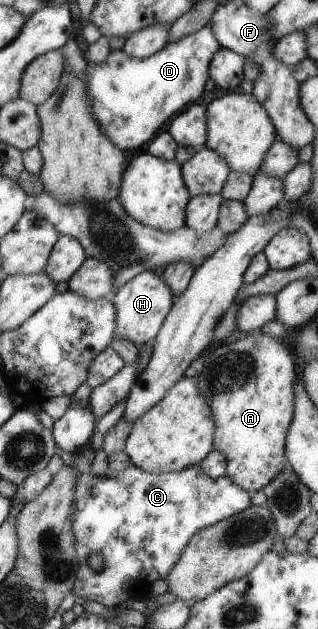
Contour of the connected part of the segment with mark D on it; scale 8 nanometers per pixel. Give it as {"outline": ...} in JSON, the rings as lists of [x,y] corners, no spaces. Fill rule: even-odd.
{"outline":[[[208,24],[196,33],[166,44],[146,59],[132,59],[118,50],[111,52],[102,65],[89,62],[89,107],[105,136],[110,136],[112,143],[124,152],[145,147],[176,115],[200,98],[210,77],[212,56],[221,47]]]}

